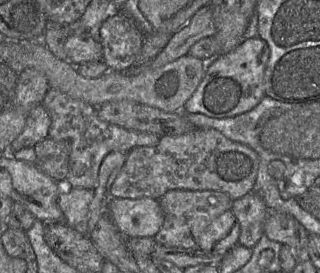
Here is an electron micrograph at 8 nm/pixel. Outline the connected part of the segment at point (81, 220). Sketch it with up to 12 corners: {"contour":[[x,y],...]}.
{"contour":[[65,187],[57,203],[64,223],[81,228],[93,190]]}

